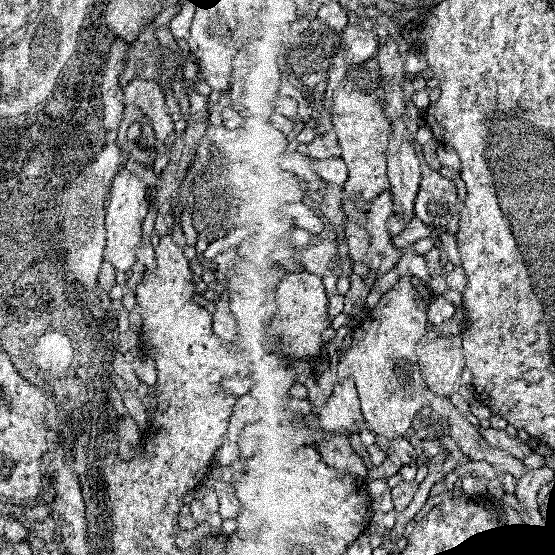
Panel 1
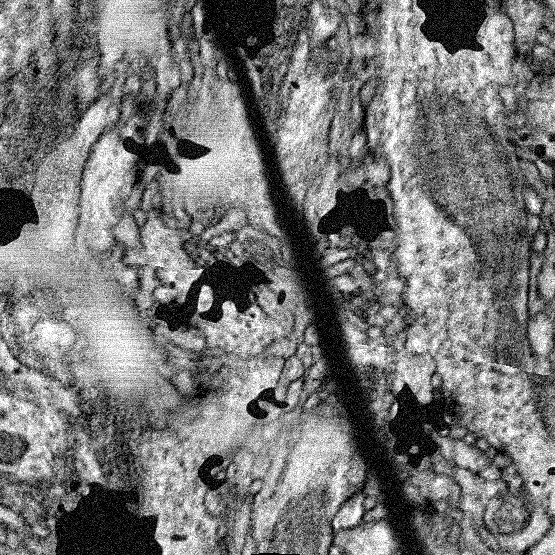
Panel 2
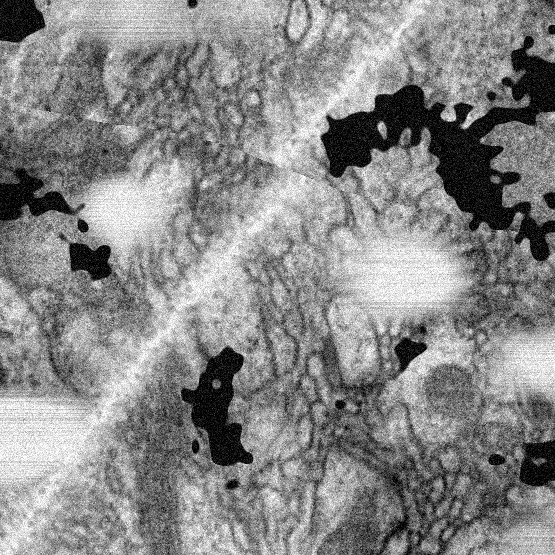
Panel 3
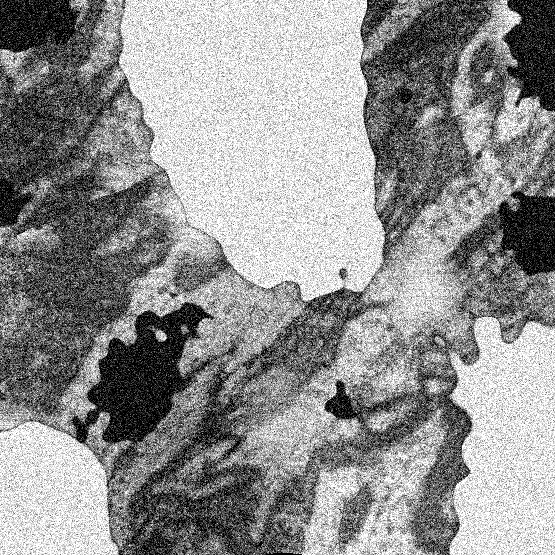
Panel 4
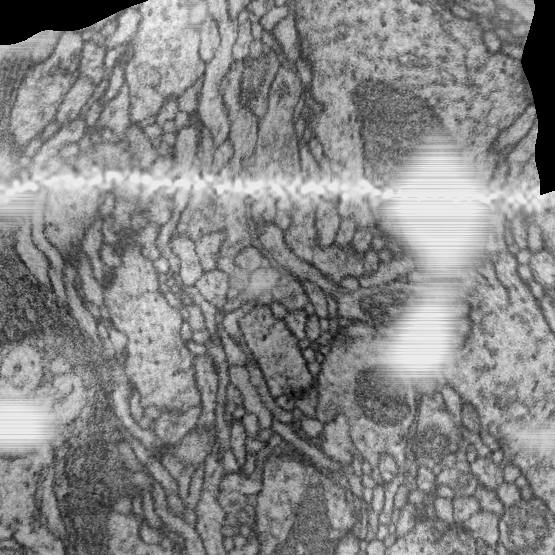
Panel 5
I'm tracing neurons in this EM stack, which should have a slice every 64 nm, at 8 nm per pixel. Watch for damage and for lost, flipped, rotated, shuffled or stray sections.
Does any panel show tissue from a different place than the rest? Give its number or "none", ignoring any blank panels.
4

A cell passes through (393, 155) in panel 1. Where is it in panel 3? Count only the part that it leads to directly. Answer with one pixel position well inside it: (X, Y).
(418, 181)

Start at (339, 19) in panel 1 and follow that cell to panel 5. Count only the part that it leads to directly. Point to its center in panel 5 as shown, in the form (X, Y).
(241, 49)

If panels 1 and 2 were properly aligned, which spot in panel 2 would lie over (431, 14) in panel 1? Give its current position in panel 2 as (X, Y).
(385, 0)

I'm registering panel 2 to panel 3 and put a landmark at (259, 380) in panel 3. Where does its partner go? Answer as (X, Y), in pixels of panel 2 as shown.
(259, 345)

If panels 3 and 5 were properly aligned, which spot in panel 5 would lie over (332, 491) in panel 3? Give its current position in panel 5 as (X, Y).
(275, 501)

